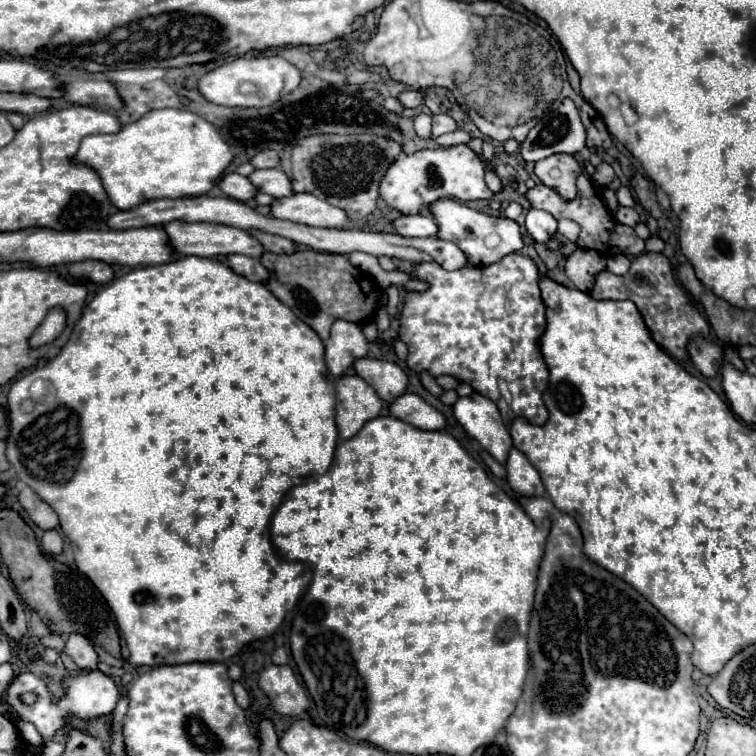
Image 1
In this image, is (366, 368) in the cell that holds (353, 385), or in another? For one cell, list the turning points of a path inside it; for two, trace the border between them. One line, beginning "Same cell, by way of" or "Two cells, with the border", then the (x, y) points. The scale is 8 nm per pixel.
Two cells, with the border (353, 372), (364, 379), (376, 391), (384, 403)

